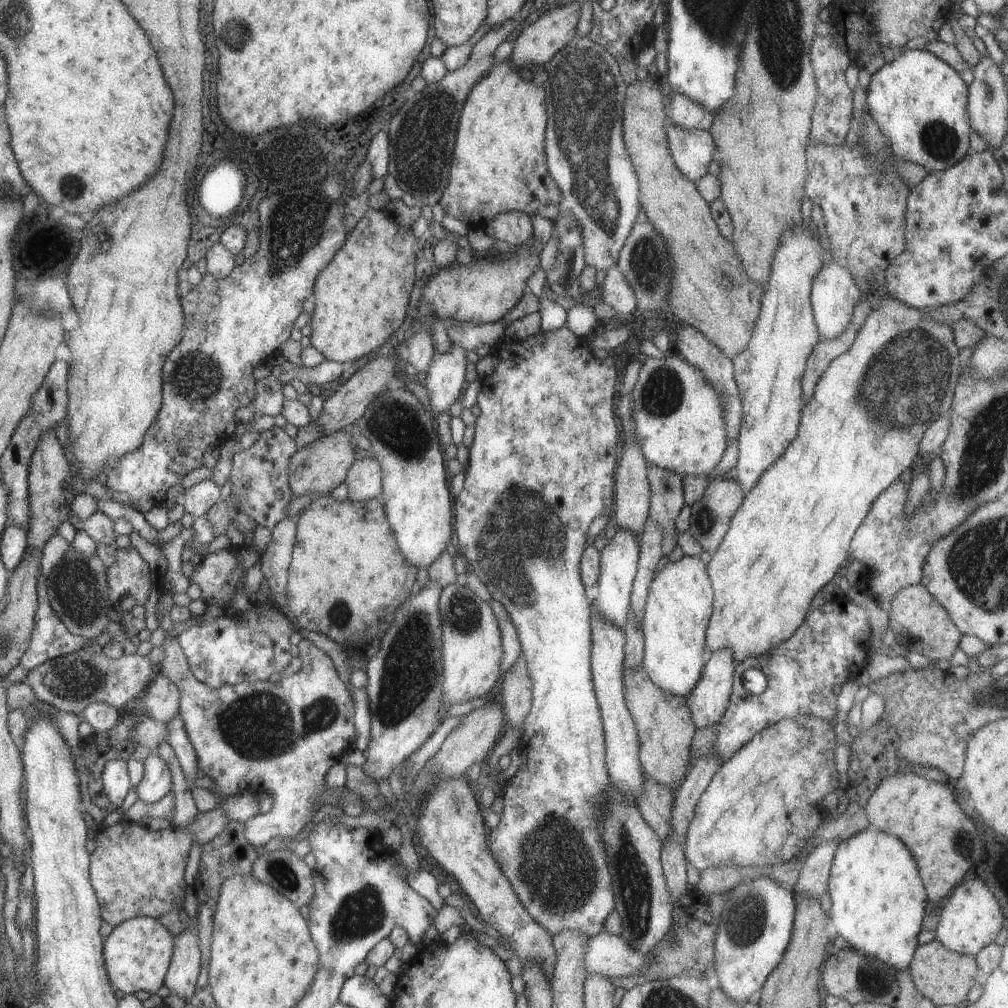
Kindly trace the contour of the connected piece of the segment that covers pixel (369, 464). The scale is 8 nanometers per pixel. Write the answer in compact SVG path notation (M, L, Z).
M374 458L356 460L347 472L345 483L352 501L376 499L382 503L383 472L379 460Z

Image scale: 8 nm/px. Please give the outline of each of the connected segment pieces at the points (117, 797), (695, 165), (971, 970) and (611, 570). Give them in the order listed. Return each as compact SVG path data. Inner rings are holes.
M126 759L109 760L103 770L103 787L110 797L112 808L119 808L133 786L127 769Z
M668 120L666 138L672 158L684 176L695 182L695 180L708 173L707 168L714 158L714 153L717 151L710 131L704 129L687 130L687 128L677 127Z
M938 939L925 945L918 945L908 966L912 973L914 986L932 1001L935 1006L954 1005L964 1002L968 992L977 984L977 958L974 955L963 955L947 949Z
M620 527L601 551L599 591L594 602L592 602L592 609L596 609L597 615L602 615L605 619L610 620L611 623L617 624L621 629L630 610L631 592L637 573L638 561L639 540L637 539L637 534L630 529Z

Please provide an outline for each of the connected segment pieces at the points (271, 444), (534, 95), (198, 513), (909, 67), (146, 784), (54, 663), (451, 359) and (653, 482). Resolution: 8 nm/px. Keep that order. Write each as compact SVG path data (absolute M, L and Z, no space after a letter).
M274 425L270 430L260 433L250 448L236 451L233 456L233 469L229 476L232 482L231 496L240 504L241 512L269 530L287 517L288 504L295 496L289 485L289 464L298 449L295 439L289 437L282 427Z
M510 58L498 62L470 91L462 109L457 141L450 165L451 178L439 203L446 214L461 220L470 228L483 228L501 212L522 211L528 216L538 213L554 221L560 216L559 204L562 193L550 176L546 164L545 134L547 129L547 106L545 83L549 73L546 67L528 65L517 67Z
M211 479L194 484L181 495L185 512L190 513L194 519L202 517L220 499L220 488Z
M928 49L898 52L892 62L885 63L871 74L867 90L868 112L888 137L891 149L899 159L922 164L932 173L952 168L952 165L958 164L968 154L969 136L972 132L967 111L968 85L957 70Z
M156 750L143 761L144 774L137 784L138 799L147 803L158 802L172 790L170 766L160 757Z
M90 646L67 654L54 660L47 660L27 672L25 682L30 685L35 698L44 701L58 710L65 710L81 715L92 703L102 701L111 704L118 710L129 700L136 698L156 676L159 665L149 656L122 655L111 659L102 653L95 653Z
M452 344L452 346L446 352L436 351L432 357L432 362L428 366L426 373L426 388L430 395L432 405L432 415L436 418L443 412L449 410L450 406L461 399L464 393L464 389L467 386L466 378L466 363L469 359L469 353L462 346Z
M647 464L647 477L651 486L649 514L664 529L663 554L668 556L676 547L676 533L681 527L675 524L675 516L686 504L682 477L677 472Z

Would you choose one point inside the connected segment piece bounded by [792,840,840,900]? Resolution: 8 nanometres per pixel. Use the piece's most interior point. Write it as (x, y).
(813, 878)

